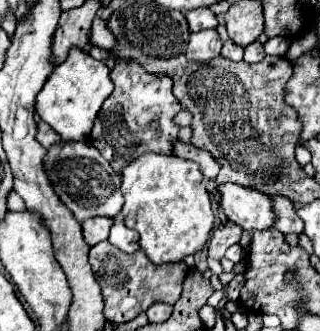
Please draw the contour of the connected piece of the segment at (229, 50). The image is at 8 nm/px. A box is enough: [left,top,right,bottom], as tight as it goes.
[221,41,243,61]

